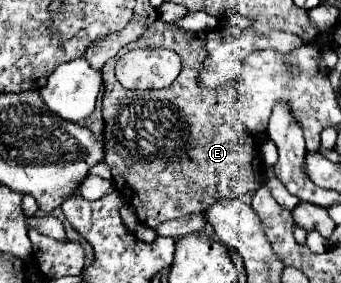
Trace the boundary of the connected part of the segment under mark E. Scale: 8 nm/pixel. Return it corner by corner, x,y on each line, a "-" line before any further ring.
156,20
156,22
154,22
154,24
152,24
152,26
150,26
150,28
148,28
148,30
146,30
146,32
144,32
144,36
142,36
142,38
140,38
140,46
144,46
144,48
170,48
170,50
176,50
176,54
178,54
178,56
180,56
180,58
182,58
182,72
180,72
180,76
178,76
178,78
176,78
176,80
174,80
174,84
172,84
172,86
168,86
168,88
164,88
164,90
126,90
126,88
124,88
124,86
122,86
122,84
118,84
118,80
116,80
116,78
114,78
114,64
116,64
116,58
110,58
110,60
108,60
108,62
106,62
106,64
104,64
104,68
102,68
102,84
104,84
104,94
102,94
102,118
104,118
104,138
106,138
106,158
104,158
104,160
106,160
106,164
108,164
108,166
110,166
110,168
112,168
112,180
114,180
114,186
116,186
116,190
118,190
118,192
120,192
120,194
122,194
122,196
124,196
124,200
126,200
126,202
128,202
128,204
130,204
130,206
134,206
134,212
136,212
136,214
138,214
138,220
140,220
140,222
142,222
142,224
146,224
146,226
148,226
148,228
152,228
152,230
154,230
154,228
158,228
158,226
160,226
160,224
162,224
162,222
168,222
168,220
172,220
172,218
178,218
178,216
188,216
188,214
194,214
194,212
206,212
206,210
208,210
208,208
210,208
210,206
214,206
214,202
220,202
220,200
222,200
222,198
240,198
240,197
241,197
241,198
243,198
243,200
244,200
244,199
245,199
245,201
247,201
247,198
250,198
250,199
249,199
249,201
251,201
251,197
246,197
246,196
247,196
247,195
248,195
248,194
250,194
250,193
253,193
253,192
255,192
255,191
256,191
256,188
258,188
258,186
262,186
262,178
260,178
260,160
258,160
258,140
256,140
256,138
254,138
254,136
252,136
252,134
248,134
248,130
246,130
246,128
244,128
244,124
242,124
242,120
240,120
240,116
239,116
239,112
238,112
238,102
237,102
237,91
236,91
236,89
235,89
235,83
236,83
236,82
235,82
235,80
230,80
230,82
226,82
226,84
224,84
224,86
220,86
220,88
216,88
216,90
208,90
208,88
206,88
206,86
202,86
202,84
200,84
200,82
198,82
198,74
200,74
200,70
202,70
202,66
204,66
204,60
206,60
206,32
186,32
186,30
178,30
178,28
174,28
174,26
172,26
172,24
168,24
168,22
164,22
164,20

